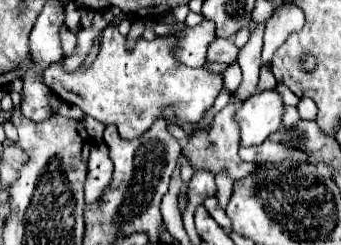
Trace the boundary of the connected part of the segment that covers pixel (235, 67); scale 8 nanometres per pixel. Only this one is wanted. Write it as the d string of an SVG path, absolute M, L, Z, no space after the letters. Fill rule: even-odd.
M232 63L226 73L224 73L224 89L228 89L230 93L236 91L238 83L241 83L242 75L240 65L238 63Z

